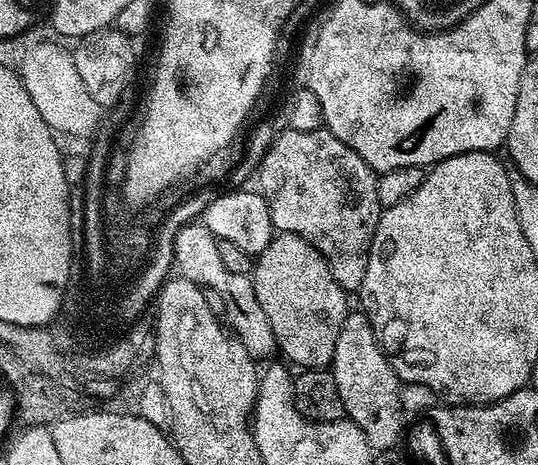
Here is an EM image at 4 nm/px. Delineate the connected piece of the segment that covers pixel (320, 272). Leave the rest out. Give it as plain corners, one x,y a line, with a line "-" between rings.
277,233
262,253
255,255
250,277
258,308
266,312
272,329
275,349
281,350
293,367
329,369
334,360
334,344
338,344
338,332
350,306
349,295
334,280
322,255
302,236

